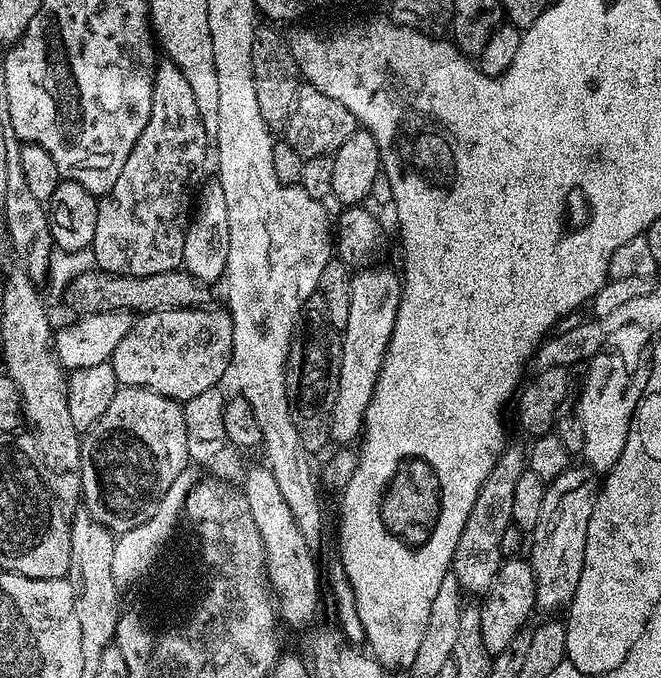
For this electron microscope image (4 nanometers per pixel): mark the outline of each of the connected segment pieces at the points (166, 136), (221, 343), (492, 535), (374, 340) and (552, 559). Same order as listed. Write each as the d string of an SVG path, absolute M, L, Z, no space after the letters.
M167 58L157 59L156 73L152 82L152 93L150 94L150 119L146 122L146 130L142 130L142 138L134 142L134 148L130 150L130 158L126 158L126 166L118 174L118 182L98 200L98 226L94 226L94 242L91 250L96 259L96 268L102 272L108 272L112 276L145 276L146 274L162 274L163 272L175 272L184 263L182 258L182 246L186 242L186 230L190 213L194 208L194 197L198 192L198 185L201 183L200 175L204 172L204 163L210 160L210 141L206 138L206 126L202 126L202 114L198 114L198 105L194 93L182 75L182 70L173 60Z
M175 308L137 317L126 338L118 342L118 350L114 350L110 361L114 374L124 372L117 383L123 387L150 388L177 402L215 387L231 367L233 324L227 309L210 309Z
M508 446L498 458L494 470L490 470L486 482L482 482L482 490L478 490L478 498L474 498L474 510L470 510L470 518L466 518L466 526L462 526L462 538L458 538L458 546L454 550L450 569L461 593L483 594L494 582L502 563L502 534L507 527L513 525L514 489L518 478L522 478L525 470L525 449Z
M364 266L353 275L350 286L350 318L346 318L346 326L342 329L340 342L340 377L338 378L338 394L334 398L334 414L332 415L331 439L337 445L344 446L355 441L364 427L364 411L370 406L370 398L374 394L374 386L378 382L378 374L382 370L384 355L390 342L390 334L394 334L394 318L398 314L400 301L401 277L396 276L388 268L372 268Z
M569 466L562 474L558 474L558 478L547 481L548 489L546 490L546 498L542 498L542 514L538 517L538 526L534 526L534 530L530 533L530 544L532 540L532 556L530 555L530 563L534 570L534 582L536 583L536 606L537 609L544 614L556 614L559 610L567 609L574 598L574 590L578 590L578 578L582 578L582 562L586 554L586 530L590 526L590 514L594 514L594 502L600 491L601 481L598 479L597 473L587 466Z

